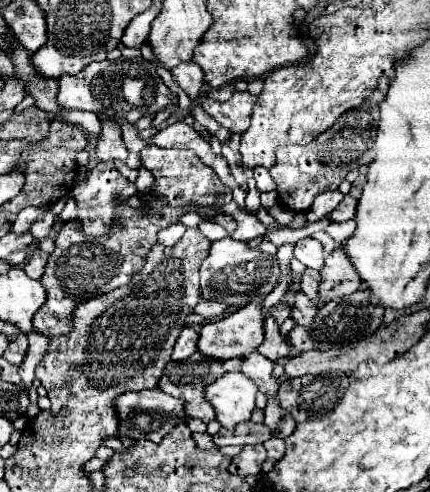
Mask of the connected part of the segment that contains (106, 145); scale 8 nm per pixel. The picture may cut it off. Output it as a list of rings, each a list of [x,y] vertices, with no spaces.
[[[102,118],[102,134],[96,142],[96,158],[98,160],[106,160],[106,162],[114,162],[118,159],[125,161],[128,157],[128,150],[122,143],[120,138],[120,126],[112,120]]]

